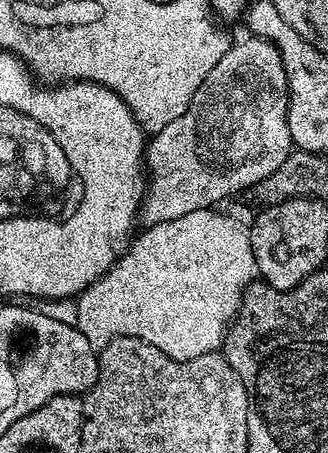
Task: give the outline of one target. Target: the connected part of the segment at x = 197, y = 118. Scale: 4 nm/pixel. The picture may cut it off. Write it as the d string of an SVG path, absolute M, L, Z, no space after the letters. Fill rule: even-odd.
M250 34L247 37L247 40L242 40L239 44L238 41L231 43L230 49L224 54L224 58L220 58L220 62L216 62L216 66L212 66L212 74L208 74L208 78L204 78L200 90L196 90L192 102L188 102L188 110L184 110L184 114L180 114L180 118L168 122L168 126L164 126L159 132L155 132L149 137L144 157L144 168L148 173L148 183L140 209L140 220L141 223L144 222L143 225L149 226L159 224L160 222L168 222L172 218L184 218L184 214L192 214L192 210L214 208L221 205L218 204L221 200L226 200L229 196L236 195L237 192L238 195L245 193L247 188L251 188L254 184L260 183L264 178L268 178L268 174L280 170L280 166L284 166L284 158L290 156L294 148L288 124L290 91L288 90L286 71L280 58L280 50L275 44L259 36Z

